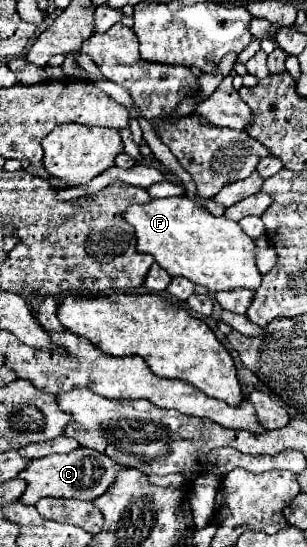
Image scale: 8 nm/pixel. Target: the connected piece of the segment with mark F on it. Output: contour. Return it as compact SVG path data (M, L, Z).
M187 196L151 200L149 204L131 204L123 218L135 228L137 250L151 254L155 262L171 276L191 278L191 282L211 292L249 288L257 290L261 274L255 266L255 244L241 226L227 218L209 214Z

